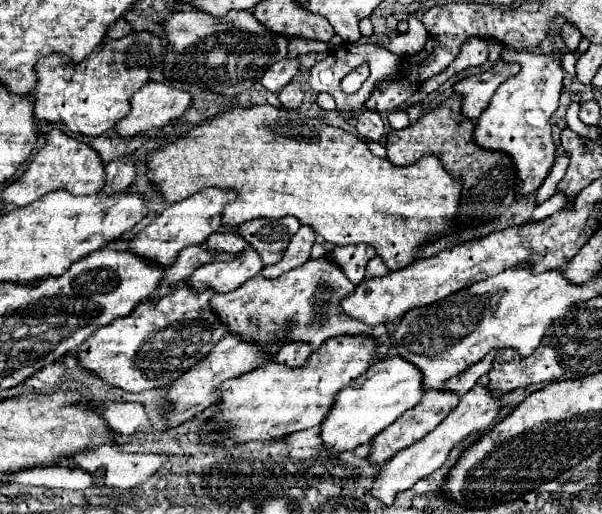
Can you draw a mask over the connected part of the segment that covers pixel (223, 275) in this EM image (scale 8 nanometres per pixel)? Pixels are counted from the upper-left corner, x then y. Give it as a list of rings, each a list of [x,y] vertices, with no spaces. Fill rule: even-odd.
[[[246,247],[238,259],[232,261],[210,261],[204,267],[198,267],[190,277],[188,285],[196,291],[212,289],[216,293],[230,293],[244,285],[248,279],[256,277],[264,263],[260,263],[260,257],[252,247]]]

